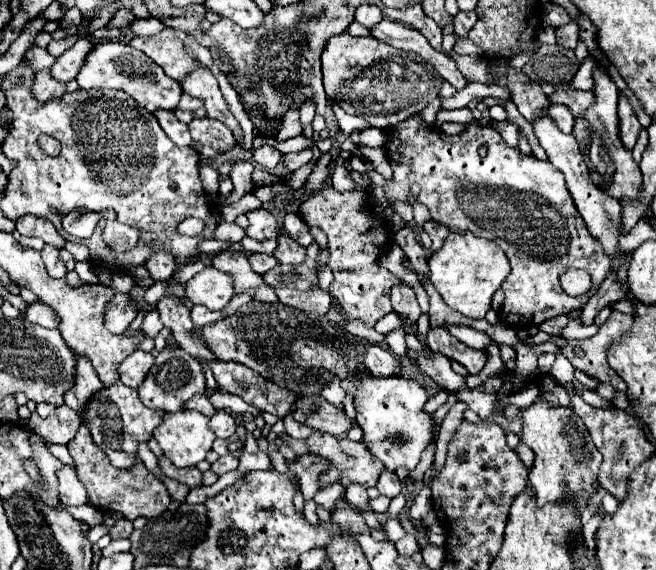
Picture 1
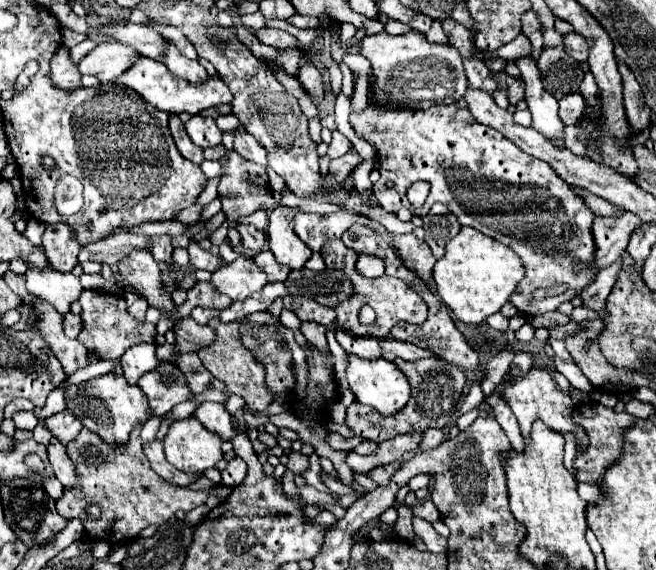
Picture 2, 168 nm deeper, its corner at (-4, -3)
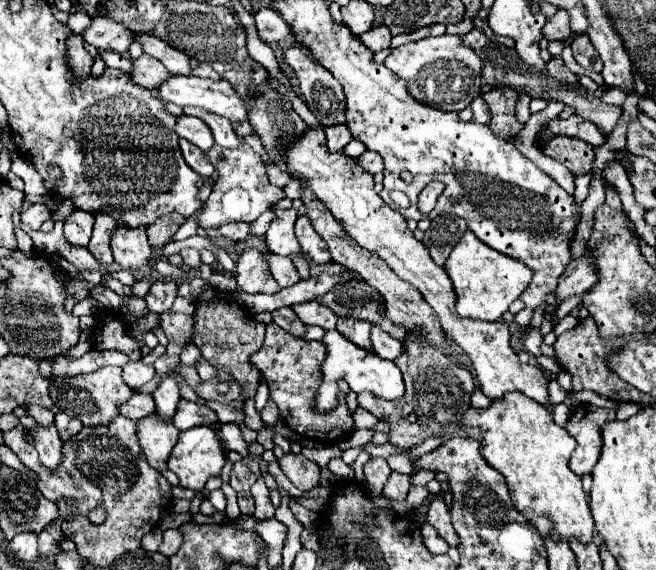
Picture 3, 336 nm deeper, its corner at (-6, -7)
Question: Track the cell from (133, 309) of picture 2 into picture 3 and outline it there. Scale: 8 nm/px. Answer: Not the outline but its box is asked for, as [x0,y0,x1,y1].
[145,279,177,313]

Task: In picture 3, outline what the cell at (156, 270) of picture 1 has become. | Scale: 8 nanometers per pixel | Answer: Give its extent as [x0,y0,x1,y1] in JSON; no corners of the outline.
[147,213,185,249]

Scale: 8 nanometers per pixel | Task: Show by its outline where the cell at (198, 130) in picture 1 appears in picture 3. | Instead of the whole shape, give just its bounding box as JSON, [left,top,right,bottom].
[175,117,215,151]

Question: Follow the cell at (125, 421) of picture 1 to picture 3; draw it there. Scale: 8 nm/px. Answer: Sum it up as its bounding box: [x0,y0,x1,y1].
[51,367,133,427]

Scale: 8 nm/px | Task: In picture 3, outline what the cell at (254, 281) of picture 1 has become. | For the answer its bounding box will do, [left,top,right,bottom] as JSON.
[181,249,201,269]

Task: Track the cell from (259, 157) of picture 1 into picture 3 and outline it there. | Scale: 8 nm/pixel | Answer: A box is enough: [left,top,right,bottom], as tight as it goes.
[183,107,241,149]

